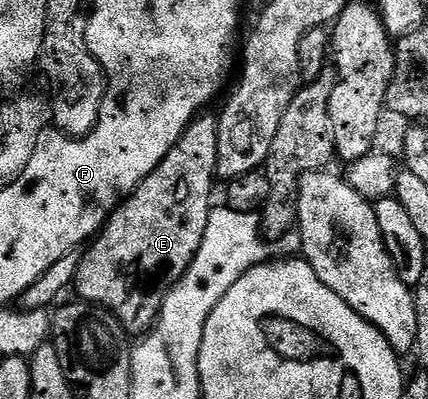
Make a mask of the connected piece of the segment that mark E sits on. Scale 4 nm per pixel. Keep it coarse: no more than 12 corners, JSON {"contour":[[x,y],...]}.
{"contour":[[201,113],[80,256],[129,336],[190,269],[218,183]]}

